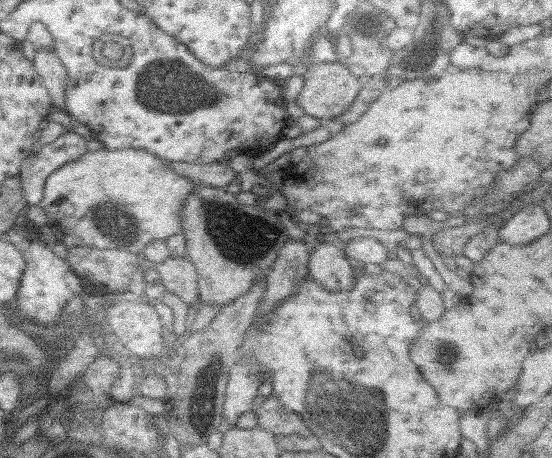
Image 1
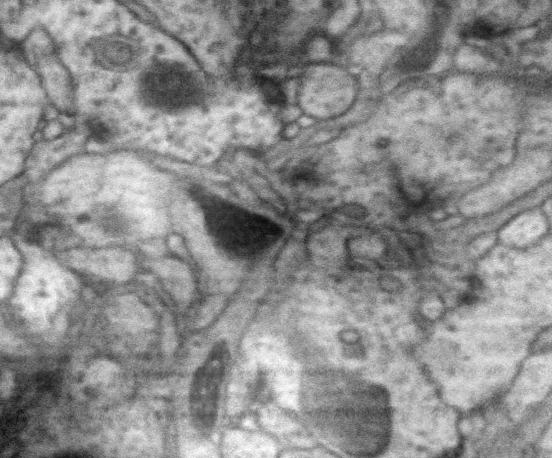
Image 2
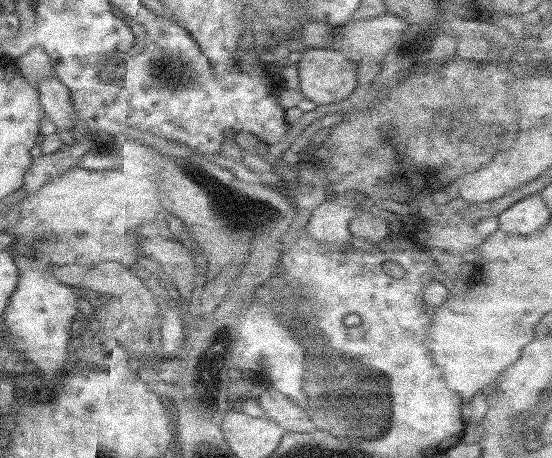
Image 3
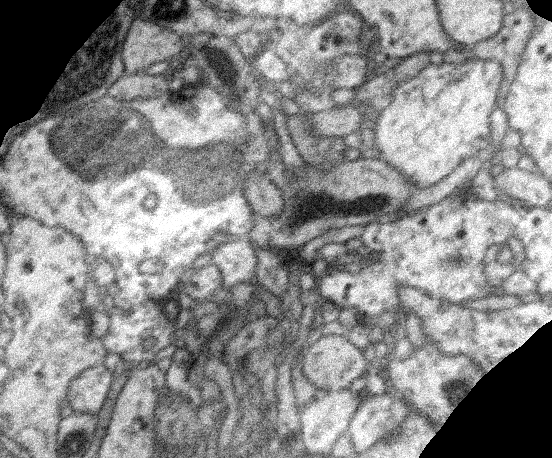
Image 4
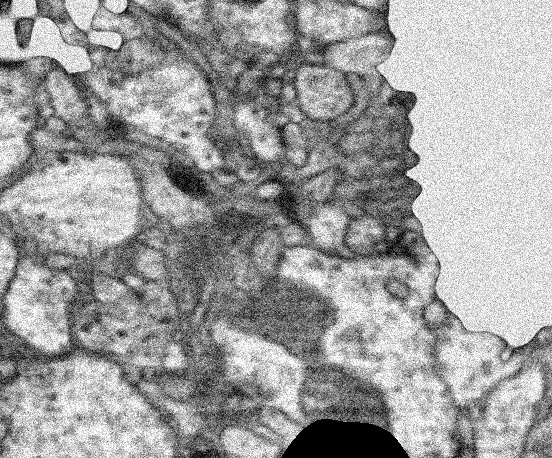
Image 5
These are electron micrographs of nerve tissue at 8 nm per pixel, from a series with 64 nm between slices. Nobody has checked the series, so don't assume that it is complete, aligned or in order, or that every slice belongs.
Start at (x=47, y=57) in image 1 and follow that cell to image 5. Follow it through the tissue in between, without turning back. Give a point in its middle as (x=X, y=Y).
(x=67, y=101)

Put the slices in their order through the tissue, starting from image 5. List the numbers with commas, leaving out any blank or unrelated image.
5, 4, 3, 2, 1

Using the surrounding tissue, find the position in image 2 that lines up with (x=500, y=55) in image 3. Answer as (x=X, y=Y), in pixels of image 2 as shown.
(x=498, y=70)

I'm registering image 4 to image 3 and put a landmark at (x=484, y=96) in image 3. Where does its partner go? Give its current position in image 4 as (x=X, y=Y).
(x=202, y=455)

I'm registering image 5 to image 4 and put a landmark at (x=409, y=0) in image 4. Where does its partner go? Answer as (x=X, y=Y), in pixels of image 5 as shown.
(x=24, y=310)

